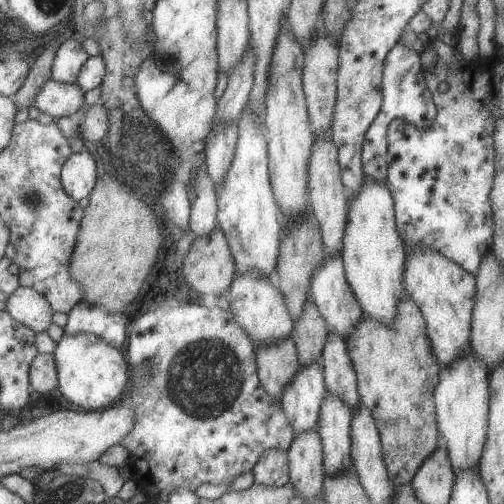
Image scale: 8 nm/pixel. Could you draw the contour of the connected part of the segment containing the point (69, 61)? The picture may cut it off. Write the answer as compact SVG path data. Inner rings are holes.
M71 36L59 45L51 63L50 78L55 82L73 83L88 54L83 50L81 41Z

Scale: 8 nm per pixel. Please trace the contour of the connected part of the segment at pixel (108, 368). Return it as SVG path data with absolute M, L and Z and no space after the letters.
M77 332L75 336L61 335L52 352L56 375L57 390L69 402L85 410L101 410L117 402L125 394L129 376L120 349L101 340L94 333Z

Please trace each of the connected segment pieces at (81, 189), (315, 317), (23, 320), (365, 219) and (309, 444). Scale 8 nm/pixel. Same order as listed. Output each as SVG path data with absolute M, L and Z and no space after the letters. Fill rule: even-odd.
M89 150L71 153L60 170L60 183L65 194L78 201L88 196L95 184L95 158Z
M310 297L305 300L301 314L293 321L290 337L293 340L296 356L300 366L309 366L321 356L325 338L327 338L327 324Z
M17 287L15 292L6 295L6 311L15 322L36 333L46 331L53 316L53 309L47 300L35 290L25 287Z
M363 174L363 184L361 184L357 196L347 194L347 224L343 228L340 254L345 280L362 312L367 314L367 318L373 318L383 326L391 326L397 316L397 304L403 298L403 294L406 294L403 284L405 247L399 238L399 232L397 232L394 204L391 192L385 183L373 182L371 178L365 178L365 174Z
M316 429L294 434L287 449L289 483L305 500L321 494L325 476L322 446Z

